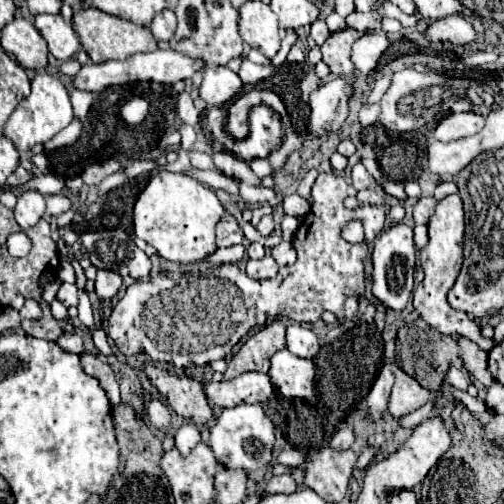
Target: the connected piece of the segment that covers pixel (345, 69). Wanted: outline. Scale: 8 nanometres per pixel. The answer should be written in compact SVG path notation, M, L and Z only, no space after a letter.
M345 29L339 33L331 33L329 39L321 45L322 60L331 67L331 73L335 75L351 75L353 73L353 63L349 59L349 51L355 39L359 39L363 33Z

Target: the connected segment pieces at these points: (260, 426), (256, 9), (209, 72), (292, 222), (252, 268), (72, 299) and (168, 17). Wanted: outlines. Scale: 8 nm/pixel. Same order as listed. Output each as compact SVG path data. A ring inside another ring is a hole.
M237 405L223 409L223 413L217 417L217 423L211 427L209 447L215 455L215 459L225 469L243 469L247 473L247 479L253 483L263 481L263 477L269 471L271 463L271 451L275 443L275 425L273 421L263 413L261 405Z
M249 1L239 7L239 35L267 57L275 57L281 45L277 15L263 1Z
M207 67L203 75L205 77L199 87L199 95L207 101L207 105L221 107L229 99L233 99L243 87L239 75L233 73L229 67Z
M285 215L281 223L282 238L284 241L292 241L300 221L298 218Z
M265 255L263 259L259 261L247 261L247 267L245 267L245 273L251 277L251 279L271 279L277 275L277 263L271 255Z
M61 283L57 295L55 295L65 307L77 305L79 303L79 295L77 295L77 287L73 283Z
M165 9L165 11L157 13L153 23L149 25L149 29L151 29L151 33L157 41L171 41L173 33L175 33L175 27L177 27L177 17L171 9Z

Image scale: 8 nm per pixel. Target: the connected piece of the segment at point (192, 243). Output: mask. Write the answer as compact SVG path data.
M157 171L139 193L133 207L133 231L173 263L197 263L217 249L215 225L223 215L215 191L183 173Z

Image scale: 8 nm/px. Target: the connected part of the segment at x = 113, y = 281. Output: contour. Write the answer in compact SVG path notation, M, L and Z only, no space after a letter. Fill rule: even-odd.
M99 271L95 277L95 295L99 297L99 301L105 299L113 299L121 287L121 275L113 273L113 271Z

